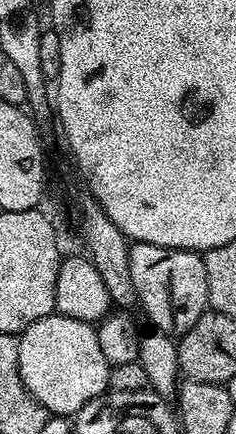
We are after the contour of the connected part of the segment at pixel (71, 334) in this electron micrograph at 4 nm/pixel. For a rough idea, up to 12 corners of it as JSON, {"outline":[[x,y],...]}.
{"outline":[[54,312],[18,334],[19,377],[70,418],[108,392],[90,321]]}

